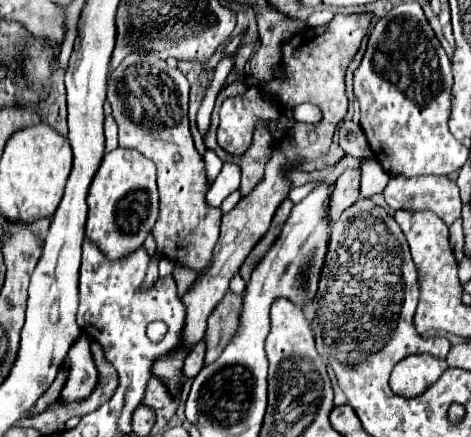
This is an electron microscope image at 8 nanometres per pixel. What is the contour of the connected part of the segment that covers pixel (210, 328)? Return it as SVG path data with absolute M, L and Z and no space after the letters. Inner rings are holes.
M227 293L221 305L215 307L215 311L207 319L207 333L205 333L205 365L213 363L223 349L229 345L229 341L235 337L239 321L237 321L237 309L241 307L241 297Z

